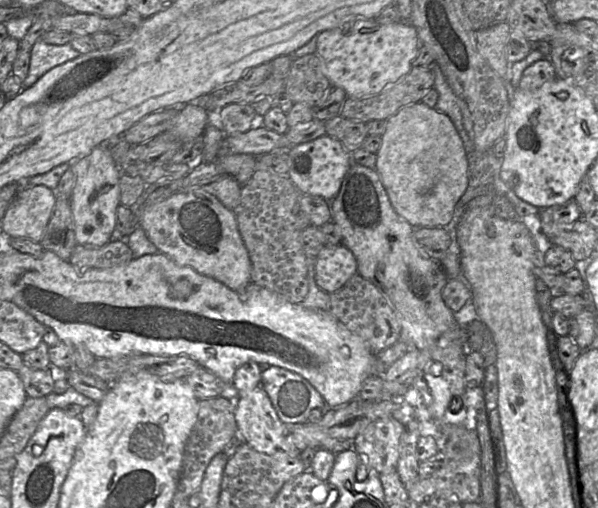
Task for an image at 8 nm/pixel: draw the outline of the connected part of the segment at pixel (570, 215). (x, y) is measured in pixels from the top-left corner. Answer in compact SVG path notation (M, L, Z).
M575 199L564 204L555 205L541 212L541 225L545 236L553 239L559 231L582 218L582 212Z

